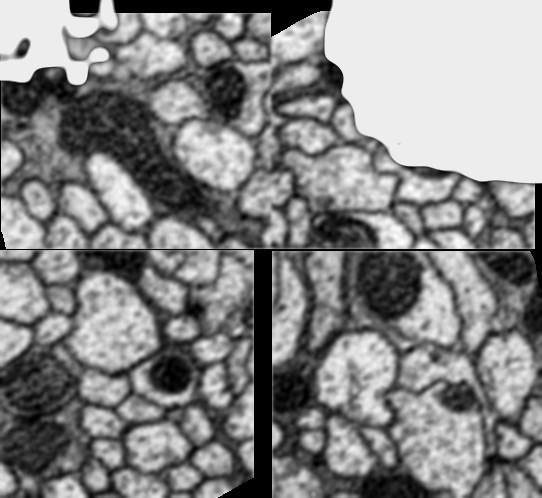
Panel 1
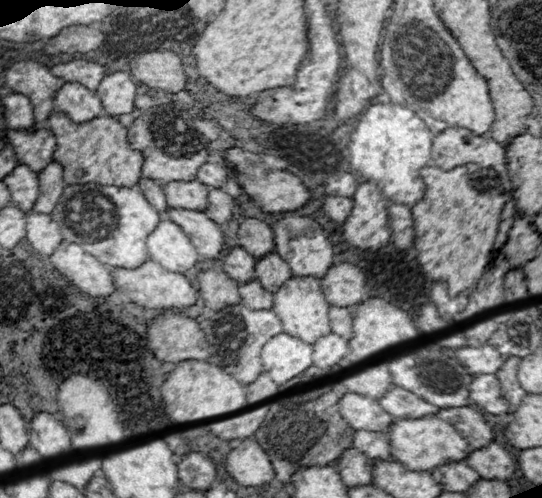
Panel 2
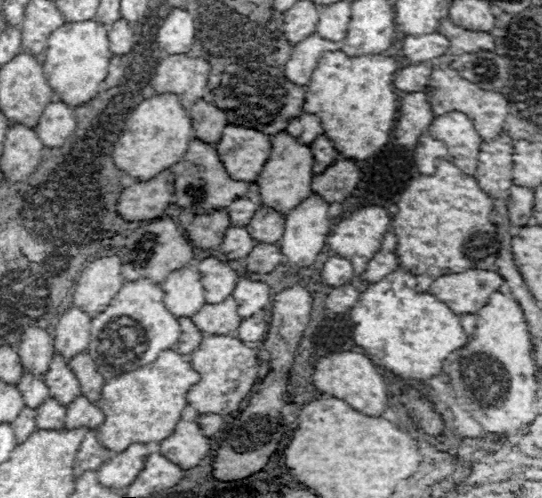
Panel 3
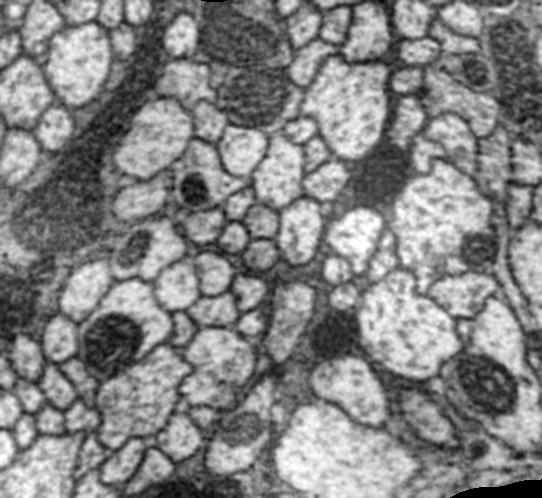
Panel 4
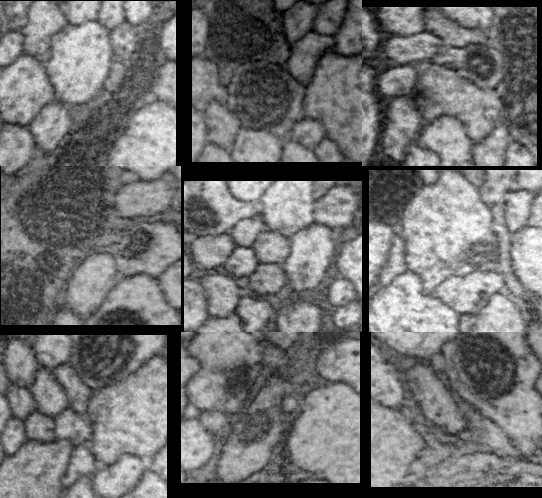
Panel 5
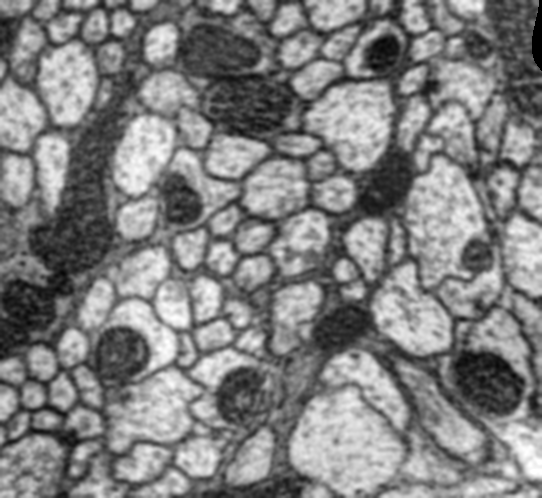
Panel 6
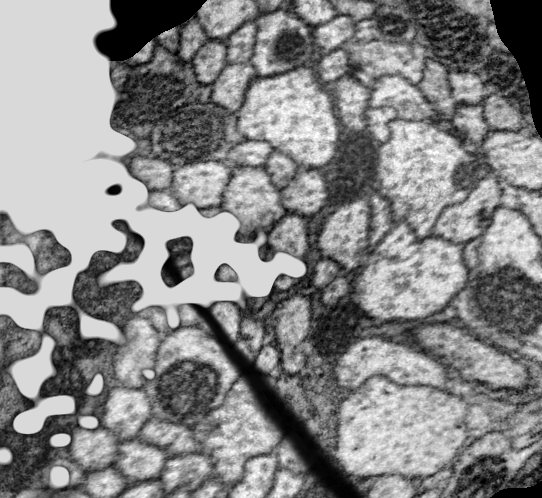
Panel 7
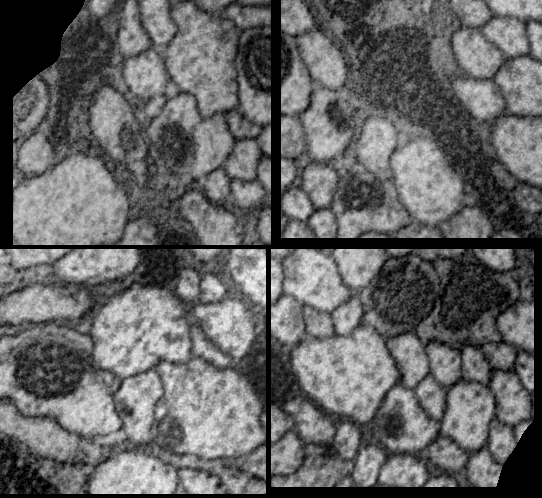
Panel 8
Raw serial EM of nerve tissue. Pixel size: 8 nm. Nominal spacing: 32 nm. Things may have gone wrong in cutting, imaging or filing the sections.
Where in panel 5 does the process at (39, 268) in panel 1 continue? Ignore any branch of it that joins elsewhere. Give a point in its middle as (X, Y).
(336, 210)

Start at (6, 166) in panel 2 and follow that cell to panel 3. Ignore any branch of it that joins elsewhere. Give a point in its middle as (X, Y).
(50, 416)

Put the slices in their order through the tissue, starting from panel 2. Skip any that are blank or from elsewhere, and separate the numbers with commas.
2, 1, 6, 7, 8, 5, 4, 3

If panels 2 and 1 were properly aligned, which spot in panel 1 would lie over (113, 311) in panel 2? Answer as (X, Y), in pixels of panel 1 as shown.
(115, 84)

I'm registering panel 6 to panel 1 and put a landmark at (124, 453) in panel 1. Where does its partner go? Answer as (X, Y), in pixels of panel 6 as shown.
(303, 16)

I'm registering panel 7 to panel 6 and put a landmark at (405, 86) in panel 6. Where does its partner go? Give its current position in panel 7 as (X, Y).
(327, 73)

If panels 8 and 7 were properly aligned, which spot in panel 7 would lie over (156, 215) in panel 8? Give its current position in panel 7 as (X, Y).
(326, 377)

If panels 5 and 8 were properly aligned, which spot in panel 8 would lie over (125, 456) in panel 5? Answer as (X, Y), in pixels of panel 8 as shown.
(174, 31)

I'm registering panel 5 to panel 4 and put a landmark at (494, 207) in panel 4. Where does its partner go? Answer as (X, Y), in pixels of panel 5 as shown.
(495, 215)

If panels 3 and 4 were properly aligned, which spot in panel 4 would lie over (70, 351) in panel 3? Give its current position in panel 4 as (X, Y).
(60, 353)

